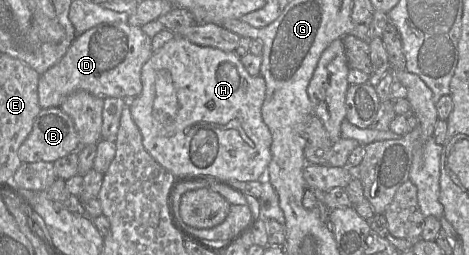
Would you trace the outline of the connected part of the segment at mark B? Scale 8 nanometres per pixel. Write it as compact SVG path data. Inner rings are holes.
M61 107L45 108L36 116L18 156L22 163L55 162L72 152L79 154L79 143L71 117Z

